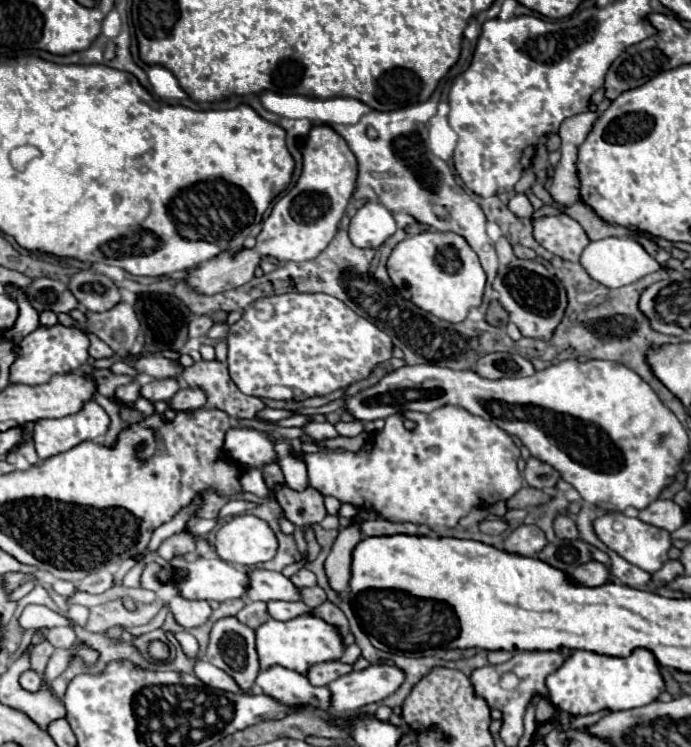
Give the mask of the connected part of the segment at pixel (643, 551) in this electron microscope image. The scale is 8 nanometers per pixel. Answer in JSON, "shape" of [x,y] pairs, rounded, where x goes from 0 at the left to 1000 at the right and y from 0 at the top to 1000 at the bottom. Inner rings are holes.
{"shape":[[[880,685],[877,691],[865,693],[860,699],[860,710],[865,715],[865,720],[891,742],[897,742],[903,750],[909,750],[912,755],[935,763],[935,766],[949,766],[961,758],[961,752],[967,752],[967,736],[973,731],[973,720],[970,712],[949,707],[944,701],[935,701],[923,693],[909,693],[897,685]],[[889,699],[894,701],[894,707],[889,707]]]}

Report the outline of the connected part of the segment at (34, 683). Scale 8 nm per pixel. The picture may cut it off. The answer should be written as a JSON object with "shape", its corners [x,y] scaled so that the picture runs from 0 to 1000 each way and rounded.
{"shape":[[[38,897],[38,900],[29,905],[29,918],[32,918],[35,924],[41,924],[41,926],[58,924],[58,916],[61,916],[58,902],[49,900],[49,897]]]}

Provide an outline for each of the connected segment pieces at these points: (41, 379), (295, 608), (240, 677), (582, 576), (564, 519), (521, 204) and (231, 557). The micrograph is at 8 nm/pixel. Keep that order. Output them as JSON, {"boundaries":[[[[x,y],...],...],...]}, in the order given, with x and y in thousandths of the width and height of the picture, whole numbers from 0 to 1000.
{"boundaries":[[[[78,434],[75,439],[55,436],[46,447],[29,455],[23,482],[14,490],[12,509],[14,514],[41,514],[41,517],[69,514],[69,509],[78,501],[101,501],[110,498],[119,487],[124,487],[127,463],[130,463],[127,450],[113,439],[98,439],[90,434]]],[[[391,803],[385,806],[388,811],[388,822],[397,827],[397,830],[423,830],[434,822],[443,822],[449,819],[449,814],[440,809],[440,806],[408,806],[408,803]]],[[[342,827],[315,830],[307,841],[307,846],[304,846],[304,862],[301,862],[301,870],[298,870],[298,884],[304,889],[310,889],[313,894],[330,900],[330,905],[336,905],[342,910],[342,916],[350,926],[362,926],[365,918],[368,918],[368,910],[376,900],[373,876],[370,876],[370,867],[368,867],[368,843],[353,838]]],[[[854,750],[848,755],[839,755],[825,768],[825,774],[834,776],[836,782],[845,782],[845,784],[868,784],[868,782],[883,779],[883,763],[877,760],[877,755],[868,755],[863,750]]],[[[808,691],[802,699],[802,710],[805,710],[805,718],[816,720],[816,723],[836,723],[839,720],[834,699],[822,691]]],[[[747,260],[738,270],[735,270],[735,278],[741,281],[741,286],[747,286],[750,292],[767,292],[773,278],[770,273],[764,270],[764,265],[758,260]]],[[[350,688],[339,691],[315,710],[310,734],[324,752],[370,758],[399,744],[402,723],[385,696]]]]}

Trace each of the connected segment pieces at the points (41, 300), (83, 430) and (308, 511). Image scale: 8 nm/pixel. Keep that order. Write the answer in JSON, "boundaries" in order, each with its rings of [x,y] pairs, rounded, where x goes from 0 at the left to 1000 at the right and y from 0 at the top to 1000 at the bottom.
{"boundaries":[[[[55,372],[38,386],[43,407],[61,418],[61,415],[75,415],[75,418],[104,418],[113,412],[113,402],[107,394],[98,388],[96,380],[72,372]]],[[[127,535],[110,554],[84,562],[55,562],[46,576],[52,605],[58,616],[96,605],[116,592],[139,589],[153,581],[159,568],[156,554],[136,535]]],[[[408,648],[399,653],[399,667],[414,685],[414,693],[428,704],[449,704],[466,699],[466,693],[472,691],[469,664],[454,653],[428,659]]]]}

